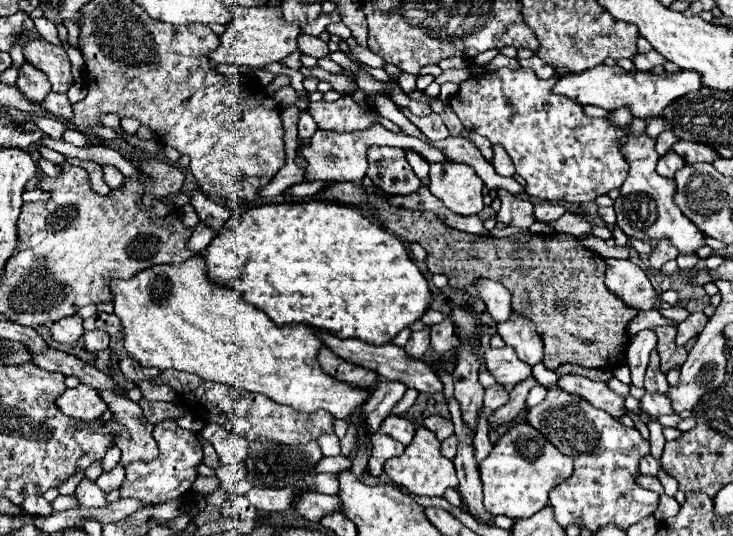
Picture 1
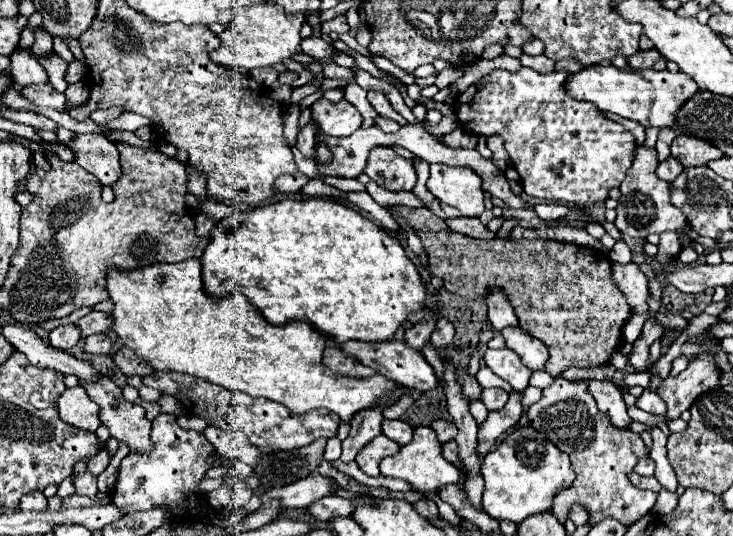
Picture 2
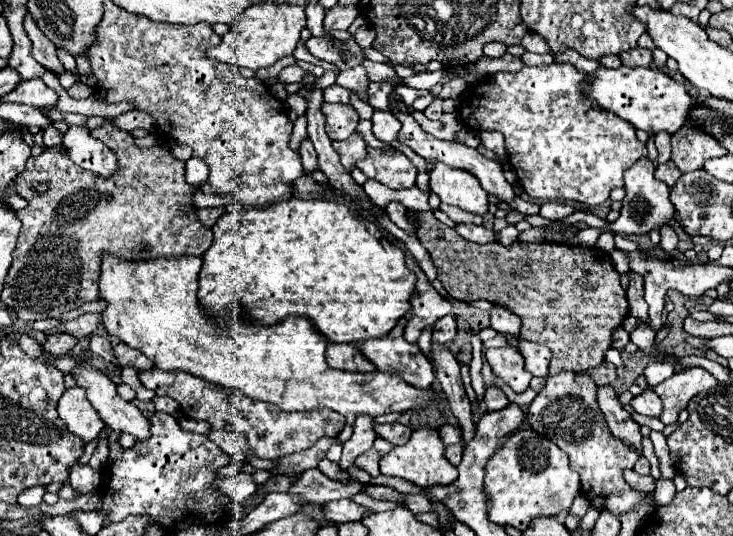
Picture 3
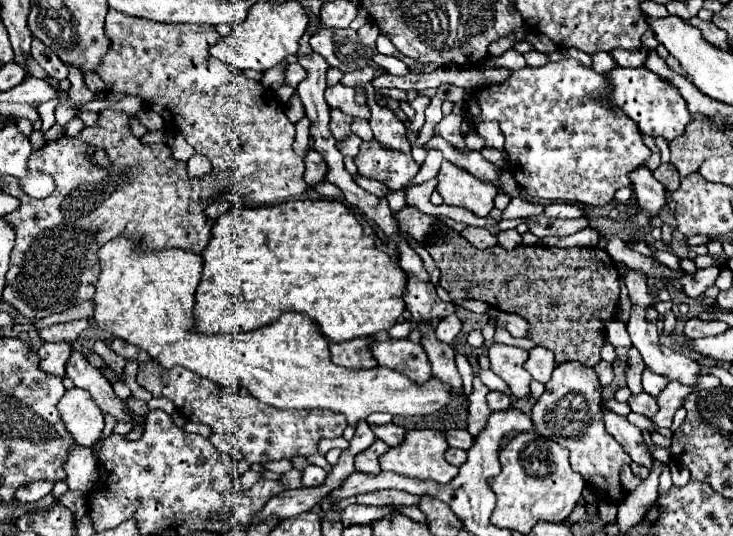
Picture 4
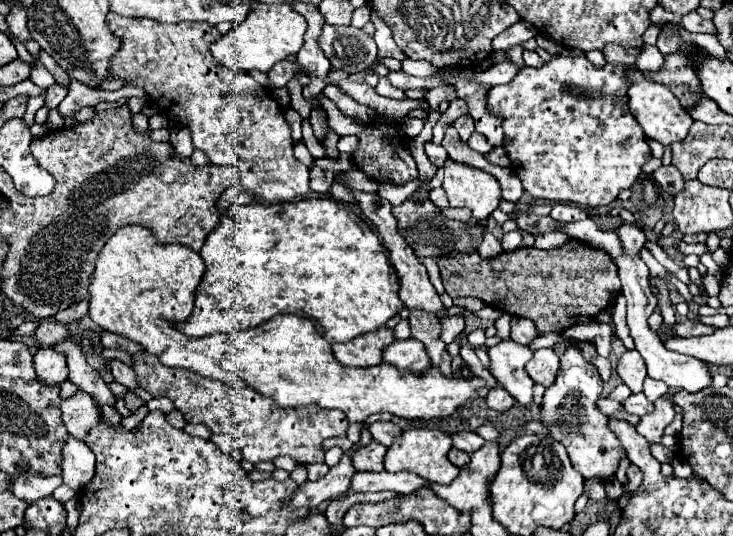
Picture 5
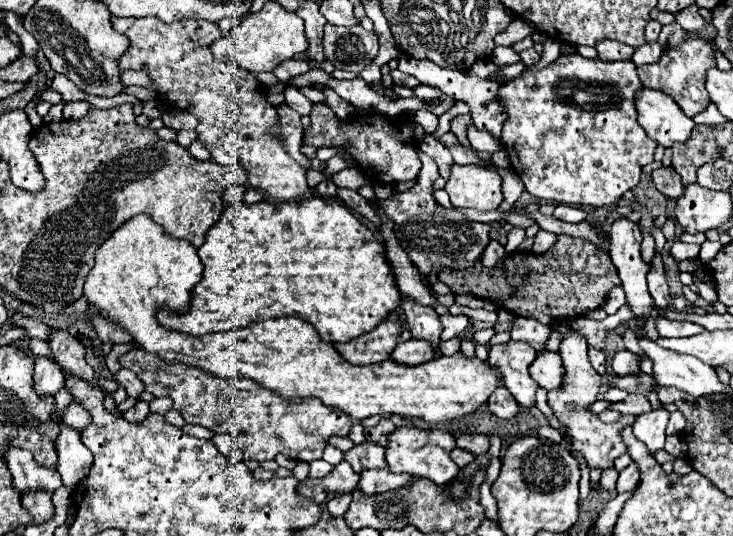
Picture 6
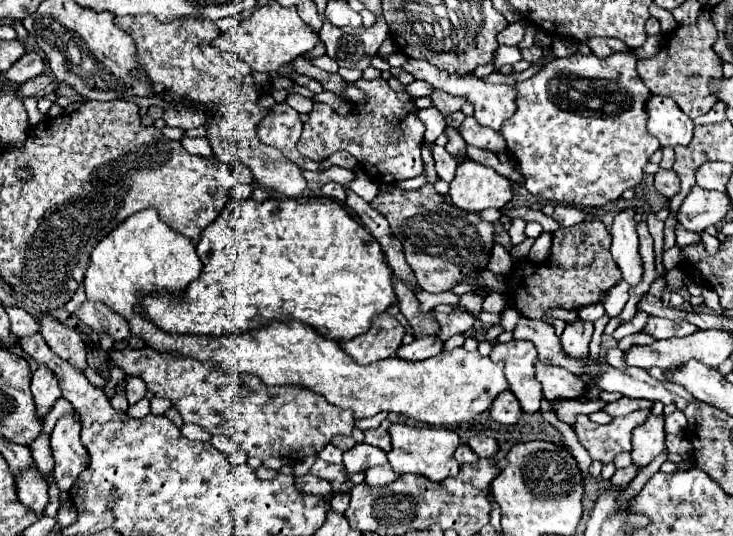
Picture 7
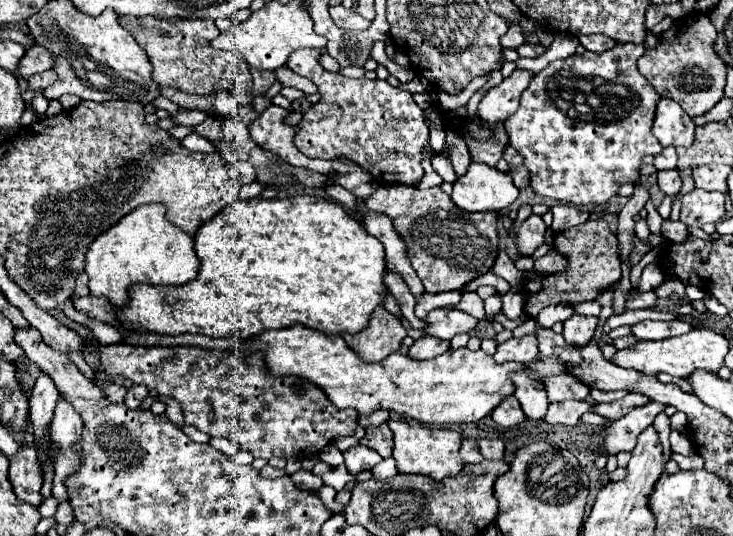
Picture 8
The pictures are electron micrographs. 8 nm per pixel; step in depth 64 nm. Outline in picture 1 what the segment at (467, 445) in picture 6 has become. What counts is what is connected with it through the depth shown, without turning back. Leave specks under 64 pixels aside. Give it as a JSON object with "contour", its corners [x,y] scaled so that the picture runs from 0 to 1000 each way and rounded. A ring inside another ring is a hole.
{"contour":[[[584,776],[584,780],[576,784],[576,795],[578,795],[578,799],[587,799],[587,802],[598,813],[598,821],[606,821],[606,817],[611,817],[614,810],[619,810],[617,787],[608,784],[608,780],[603,780],[603,776]]]}

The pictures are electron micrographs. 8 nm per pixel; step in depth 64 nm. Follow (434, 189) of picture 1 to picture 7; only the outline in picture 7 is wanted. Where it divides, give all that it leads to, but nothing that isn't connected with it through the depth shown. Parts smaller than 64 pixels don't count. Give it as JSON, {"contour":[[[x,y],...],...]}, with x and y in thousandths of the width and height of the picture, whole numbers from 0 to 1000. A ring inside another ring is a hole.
{"contour":[[[647,299],[625,306],[622,328],[614,340],[614,373],[636,396],[655,396],[663,388],[682,392],[698,373],[696,336]]]}

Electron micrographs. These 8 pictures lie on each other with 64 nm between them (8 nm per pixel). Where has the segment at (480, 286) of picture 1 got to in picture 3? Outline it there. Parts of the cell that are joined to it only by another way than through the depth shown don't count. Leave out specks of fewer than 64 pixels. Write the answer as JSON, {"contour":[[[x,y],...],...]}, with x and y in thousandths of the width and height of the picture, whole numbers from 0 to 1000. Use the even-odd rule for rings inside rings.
{"contour":[[[671,571],[668,601],[668,608],[682,623],[707,623],[709,616],[709,593],[701,582],[693,582],[682,571]]]}

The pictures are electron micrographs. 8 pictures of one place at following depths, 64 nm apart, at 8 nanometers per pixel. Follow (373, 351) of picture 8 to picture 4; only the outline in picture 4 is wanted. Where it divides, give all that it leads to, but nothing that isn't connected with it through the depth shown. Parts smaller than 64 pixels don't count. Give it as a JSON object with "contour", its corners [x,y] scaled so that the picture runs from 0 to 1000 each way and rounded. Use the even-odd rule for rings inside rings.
{"contour":[[[491,631],[491,634],[475,634],[475,642],[450,642],[450,664],[458,683],[467,687],[510,687],[516,683],[508,668],[502,646],[510,631]]]}

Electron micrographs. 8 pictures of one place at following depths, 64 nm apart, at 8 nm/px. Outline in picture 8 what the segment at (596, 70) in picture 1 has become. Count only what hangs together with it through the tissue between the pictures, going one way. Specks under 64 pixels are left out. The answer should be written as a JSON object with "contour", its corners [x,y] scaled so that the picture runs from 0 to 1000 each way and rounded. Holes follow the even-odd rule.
{"contour":[[[900,183],[895,194],[895,216],[889,231],[889,250],[898,265],[909,272],[941,272],[947,261],[944,220],[920,187]]]}

